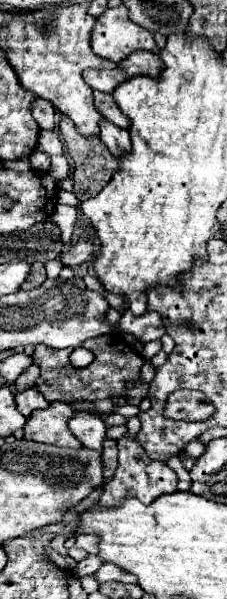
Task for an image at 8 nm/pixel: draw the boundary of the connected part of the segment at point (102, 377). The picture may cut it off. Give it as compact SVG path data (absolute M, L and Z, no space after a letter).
M104 334L100 338L90 338L82 344L84 348L92 350L96 360L88 366L88 368L72 368L70 366L70 354L72 348L64 348L64 350L48 350L48 346L36 346L34 354L30 356L32 362L40 368L40 376L36 380L36 388L44 394L44 398L48 402L56 402L56 400L64 400L64 402L96 402L96 400L104 400L104 398L114 398L114 396L122 396L128 398L128 402L132 404L132 396L130 396L130 388L126 388L126 382L134 382L134 390L146 388L140 386L140 368L144 364L144 360L132 350L132 346L128 346L118 334Z

